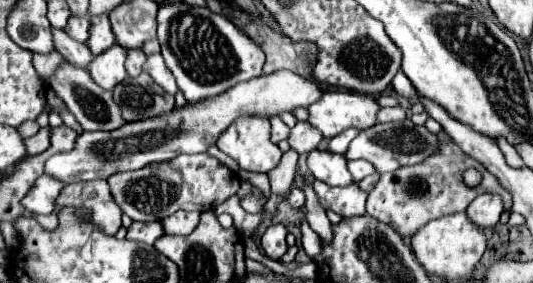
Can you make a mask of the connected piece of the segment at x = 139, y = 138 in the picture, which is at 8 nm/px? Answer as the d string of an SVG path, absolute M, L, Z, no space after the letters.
M277 71L271 75L261 75L247 83L235 85L223 95L193 105L189 103L183 109L175 109L163 117L125 123L115 131L81 133L75 141L73 151L61 151L45 161L45 173L69 185L91 179L107 179L119 171L133 171L149 163L169 161L181 153L203 153L217 141L221 131L225 131L241 115L273 117L281 111L293 111L295 107L309 107L319 97L321 89L317 87L317 83L297 73Z

